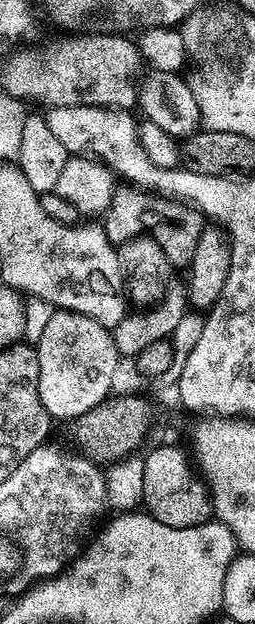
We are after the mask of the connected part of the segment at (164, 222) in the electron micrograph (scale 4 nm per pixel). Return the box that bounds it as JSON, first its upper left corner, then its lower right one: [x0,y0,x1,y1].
[106,184,206,268]

